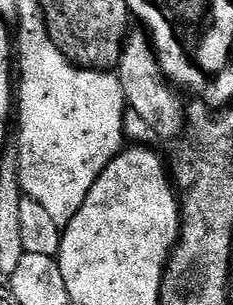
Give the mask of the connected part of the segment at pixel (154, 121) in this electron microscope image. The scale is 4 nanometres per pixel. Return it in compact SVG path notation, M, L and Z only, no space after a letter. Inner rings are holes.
M133 30L124 40L124 48L118 64L120 84L124 90L124 101L129 108L138 113L150 125L156 139L172 139L181 134L186 122L186 103L180 100L181 92L162 73L156 52L145 32Z

